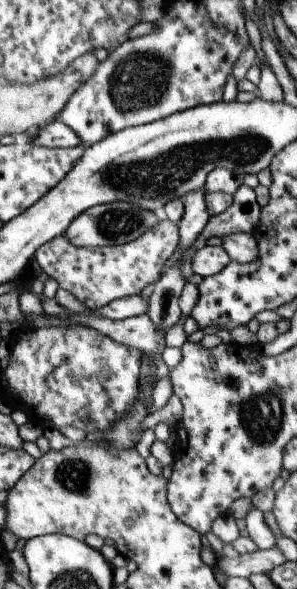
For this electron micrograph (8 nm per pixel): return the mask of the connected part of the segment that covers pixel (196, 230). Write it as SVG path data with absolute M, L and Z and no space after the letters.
M190 190L182 199L184 203L184 214L179 222L179 244L181 258L188 252L192 242L202 234L202 228L209 220L209 214L205 205L205 190Z

